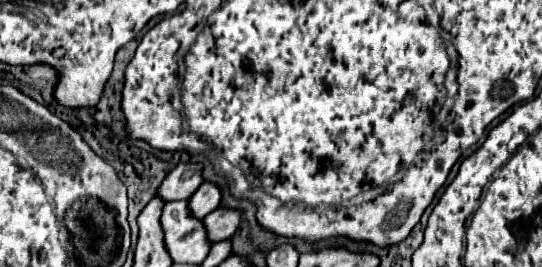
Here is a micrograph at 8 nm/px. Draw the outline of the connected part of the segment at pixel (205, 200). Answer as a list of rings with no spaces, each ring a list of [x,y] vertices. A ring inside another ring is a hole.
[[[201,184],[197,188],[197,192],[189,198],[189,212],[191,216],[203,220],[209,212],[213,212],[215,208],[219,208],[219,202],[221,202],[221,192],[215,184]]]

